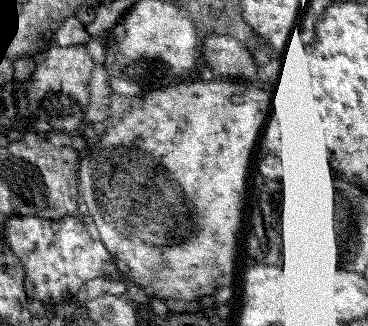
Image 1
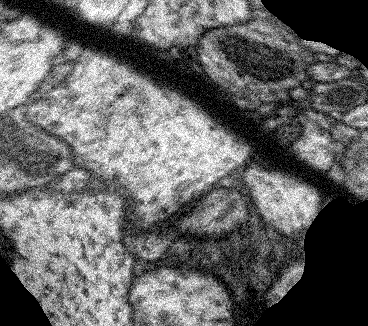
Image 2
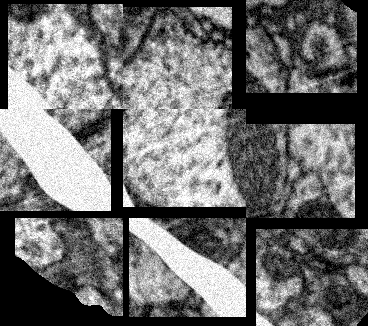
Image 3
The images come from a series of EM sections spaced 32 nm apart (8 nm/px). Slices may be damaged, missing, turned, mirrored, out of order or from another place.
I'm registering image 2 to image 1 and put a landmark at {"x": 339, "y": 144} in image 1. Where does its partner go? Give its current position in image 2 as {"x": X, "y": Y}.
{"x": 67, "y": 216}

